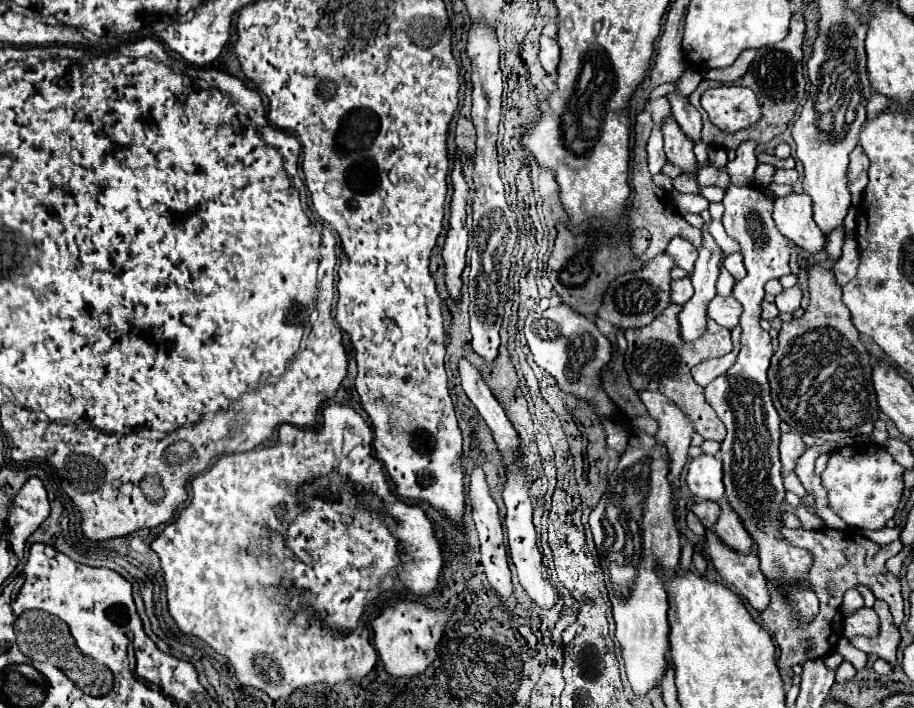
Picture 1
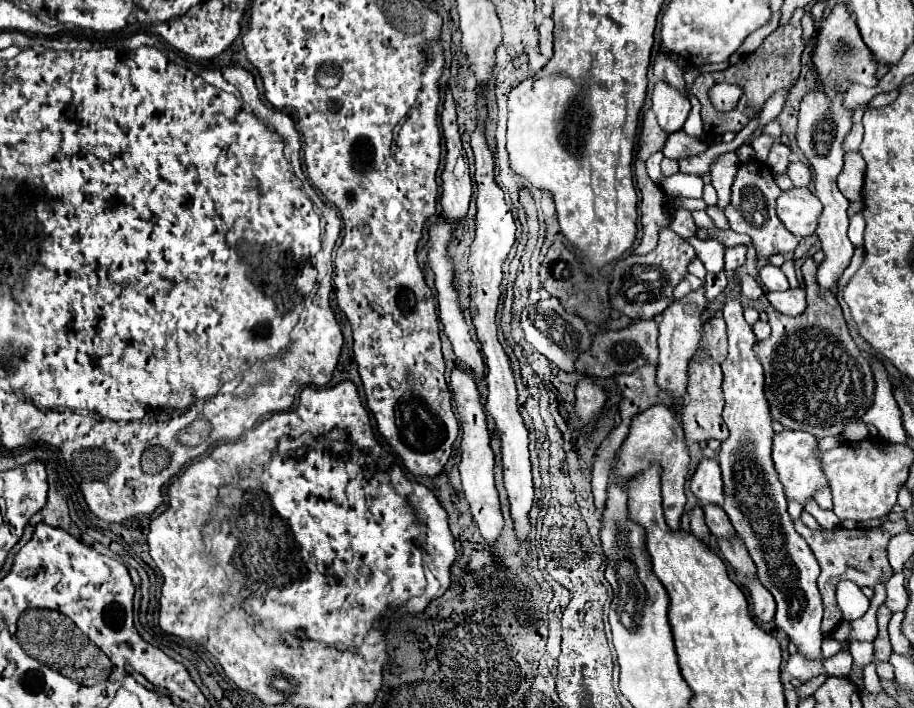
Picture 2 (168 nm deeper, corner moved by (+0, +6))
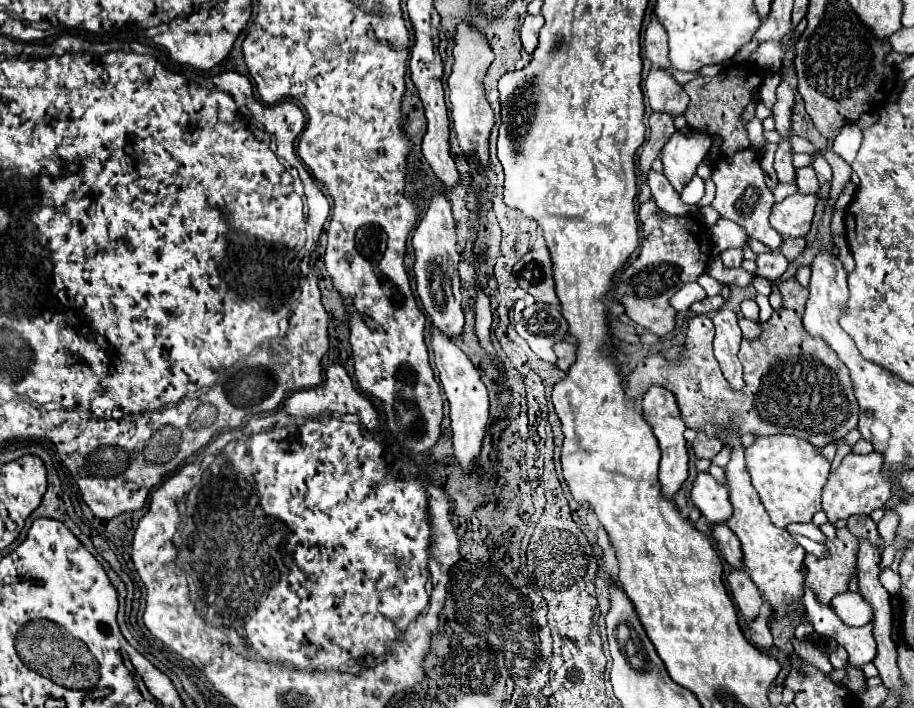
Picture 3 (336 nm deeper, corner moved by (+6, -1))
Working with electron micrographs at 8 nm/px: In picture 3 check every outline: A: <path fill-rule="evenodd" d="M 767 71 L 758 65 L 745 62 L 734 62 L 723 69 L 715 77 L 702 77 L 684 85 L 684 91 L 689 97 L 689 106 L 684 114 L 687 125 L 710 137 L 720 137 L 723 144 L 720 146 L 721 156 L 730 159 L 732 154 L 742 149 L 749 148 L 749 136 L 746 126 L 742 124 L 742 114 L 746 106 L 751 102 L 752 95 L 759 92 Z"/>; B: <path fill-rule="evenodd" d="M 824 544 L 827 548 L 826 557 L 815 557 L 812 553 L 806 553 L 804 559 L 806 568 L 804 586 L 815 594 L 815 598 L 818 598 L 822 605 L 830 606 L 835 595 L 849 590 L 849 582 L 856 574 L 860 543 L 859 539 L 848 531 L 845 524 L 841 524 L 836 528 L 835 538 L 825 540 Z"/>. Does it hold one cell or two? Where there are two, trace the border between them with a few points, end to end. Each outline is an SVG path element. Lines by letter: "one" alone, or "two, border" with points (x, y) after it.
A: one
B: one

